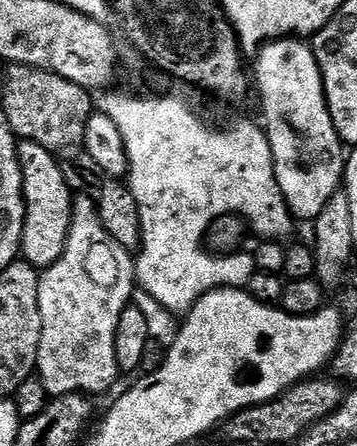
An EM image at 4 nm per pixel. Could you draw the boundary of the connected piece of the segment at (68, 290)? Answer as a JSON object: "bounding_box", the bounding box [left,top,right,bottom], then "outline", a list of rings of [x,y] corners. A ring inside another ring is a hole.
{"bounding_box":[37,195,136,398],"outline":[[[77,195],[72,208],[72,220],[68,228],[66,247],[56,264],[45,267],[40,274],[40,352],[38,353],[37,377],[42,379],[44,388],[51,398],[65,394],[102,394],[117,378],[120,371],[116,360],[116,326],[120,314],[131,305],[136,289],[134,277],[135,255],[125,250],[100,224],[98,209],[88,196]]]}

